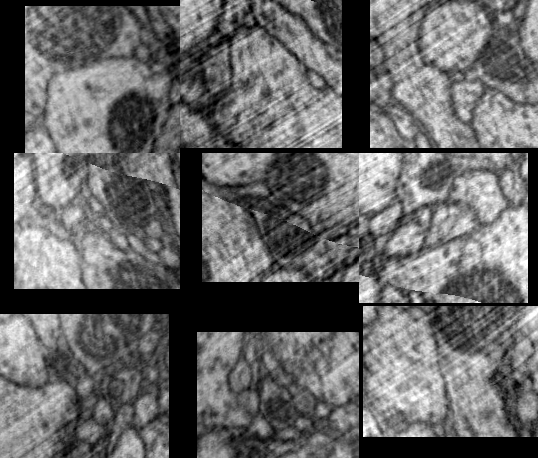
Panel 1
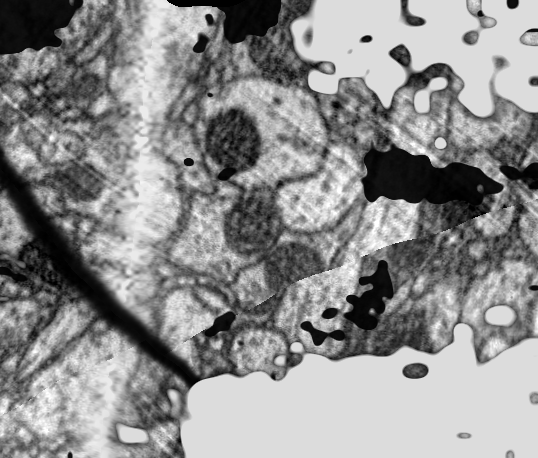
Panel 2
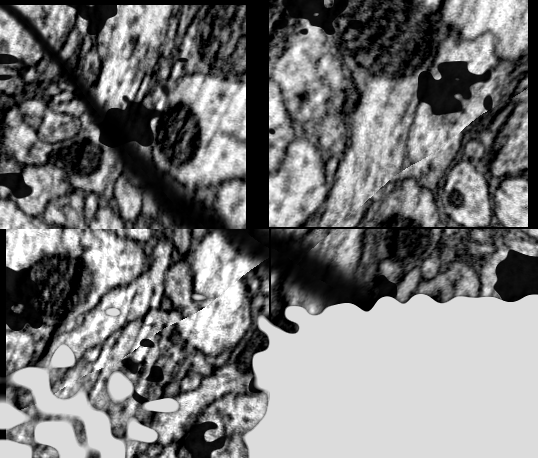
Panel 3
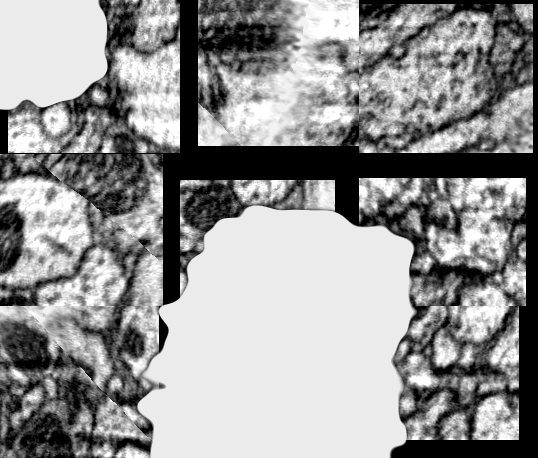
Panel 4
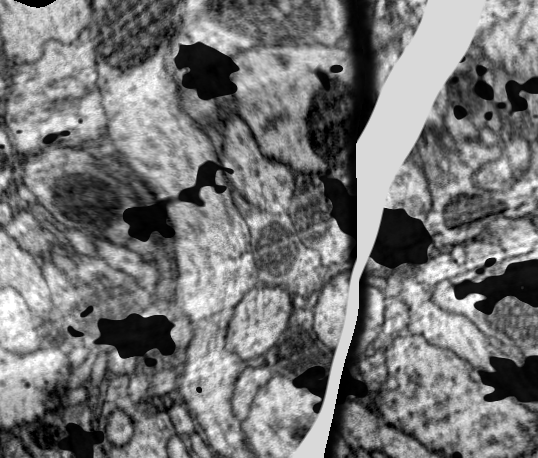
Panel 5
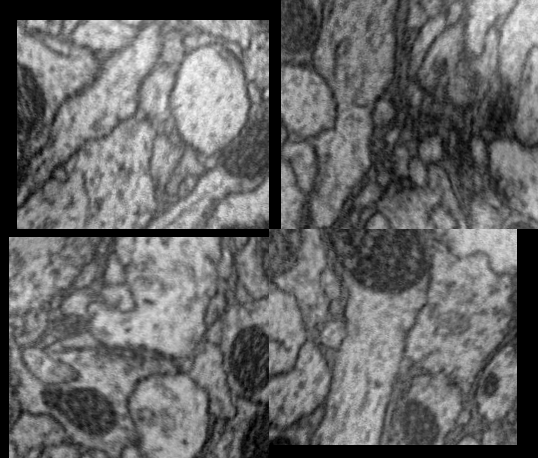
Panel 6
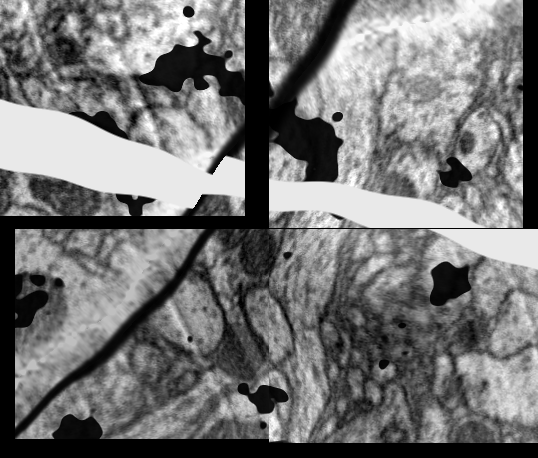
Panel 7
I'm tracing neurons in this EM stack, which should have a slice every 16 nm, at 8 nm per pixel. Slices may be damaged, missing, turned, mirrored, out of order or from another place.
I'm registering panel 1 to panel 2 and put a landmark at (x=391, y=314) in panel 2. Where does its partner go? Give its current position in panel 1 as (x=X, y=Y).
(x=151, y=265)

